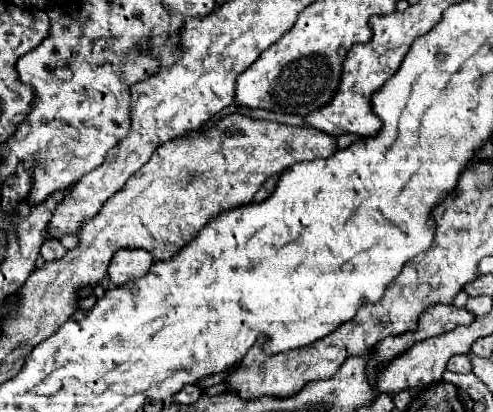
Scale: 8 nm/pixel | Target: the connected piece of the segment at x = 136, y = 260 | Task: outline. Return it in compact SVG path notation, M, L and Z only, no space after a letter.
M141 250L117 252L117 256L113 256L109 264L109 278L115 286L121 286L127 284L129 280L145 276L151 264L153 264L153 256L149 256L149 252L141 252Z

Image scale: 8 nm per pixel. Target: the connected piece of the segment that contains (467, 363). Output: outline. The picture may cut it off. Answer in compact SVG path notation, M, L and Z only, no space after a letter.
M465 354L465 356L453 356L451 360L449 360L449 370L451 372L469 372L473 366L471 366L471 360L469 360L469 356Z

